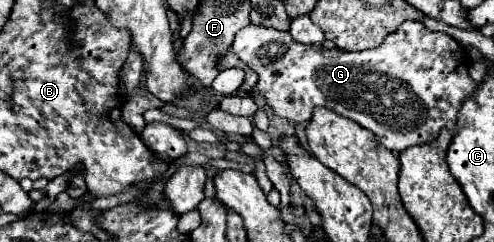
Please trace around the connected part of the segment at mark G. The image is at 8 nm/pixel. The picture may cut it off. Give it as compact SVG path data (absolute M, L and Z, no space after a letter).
M419 21L403 23L399 31L389 35L381 47L359 53L347 53L337 47L323 49L321 45L303 45L289 33L249 25L235 35L231 51L259 75L259 83L255 85L257 93L265 99L275 115L293 123L307 123L313 109L321 105L373 131L379 141L395 153L435 141L439 131L445 127L457 131L457 115L461 105L477 89L477 83L469 75L469 59L459 41L447 33L431 31Z

